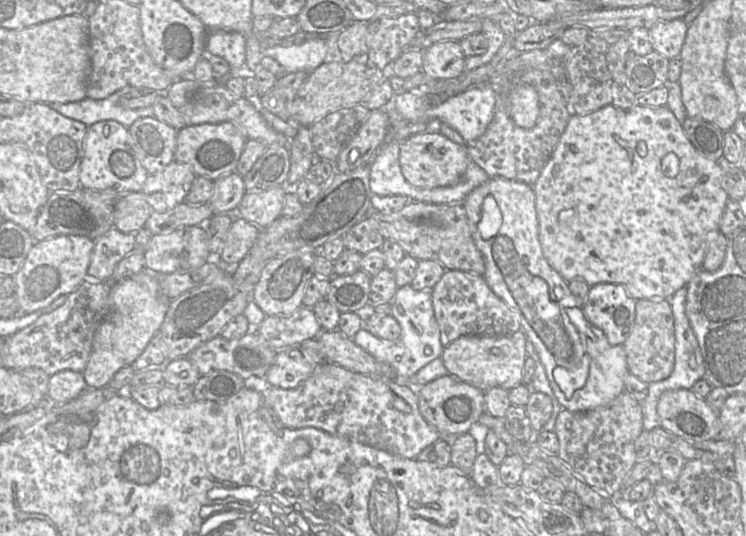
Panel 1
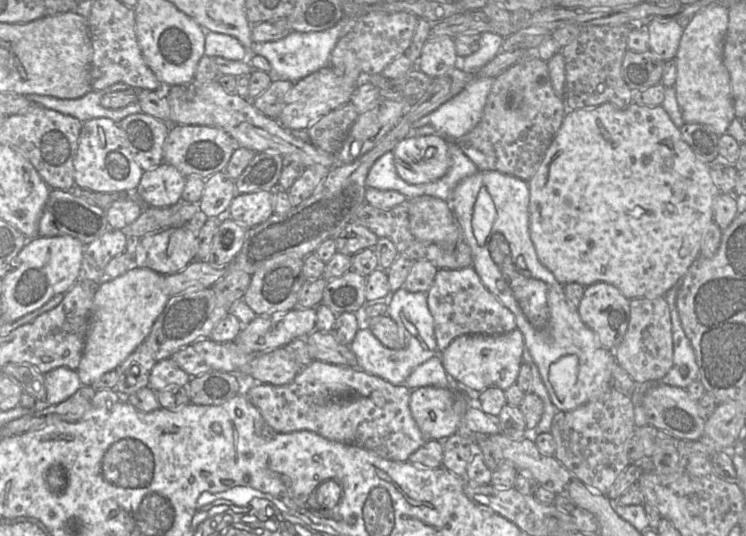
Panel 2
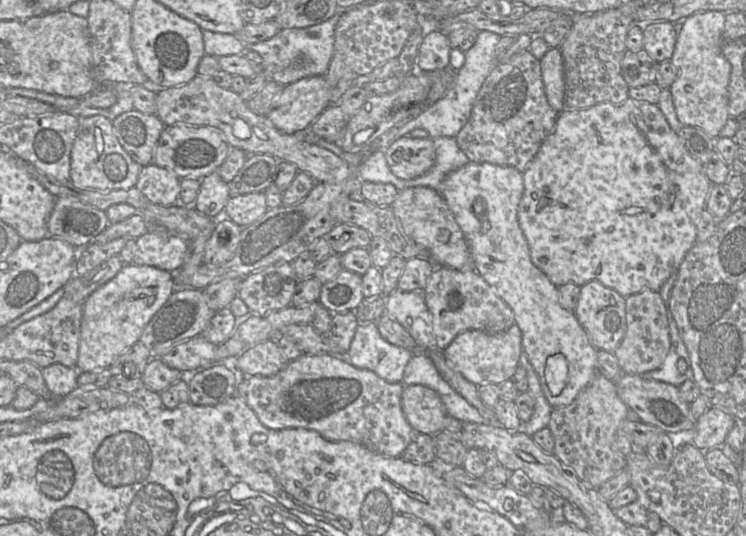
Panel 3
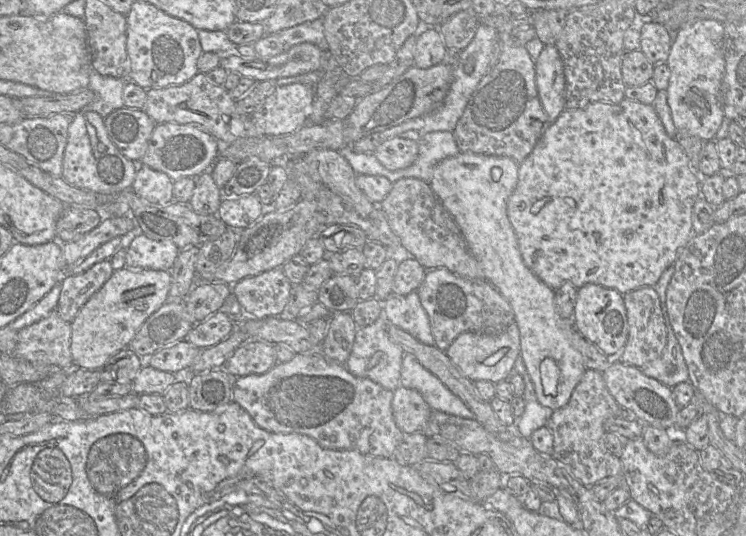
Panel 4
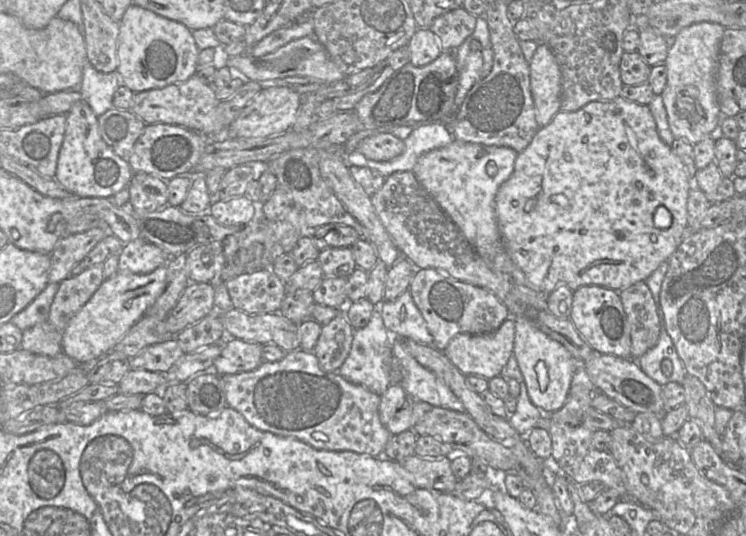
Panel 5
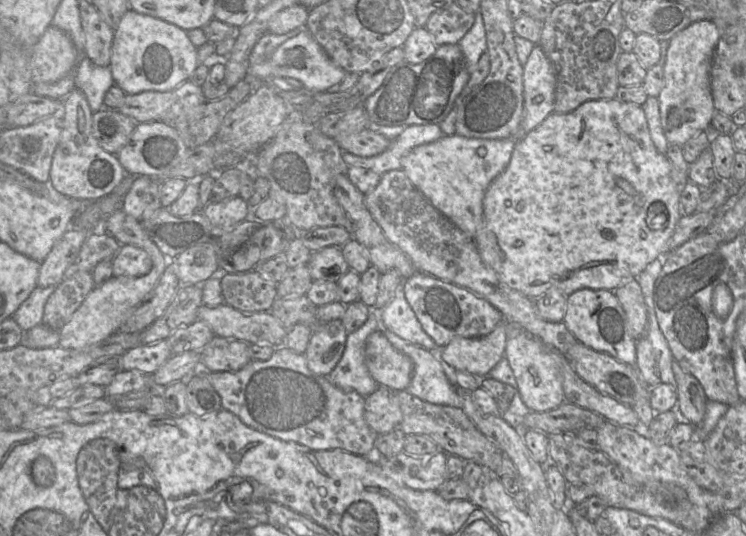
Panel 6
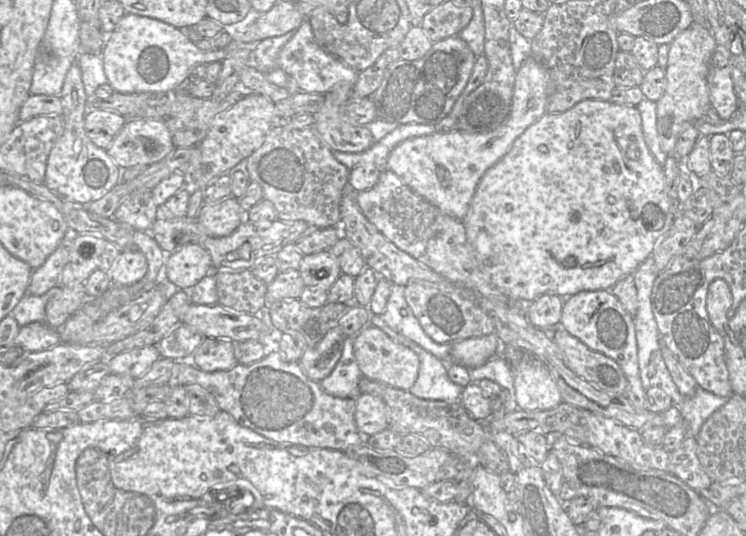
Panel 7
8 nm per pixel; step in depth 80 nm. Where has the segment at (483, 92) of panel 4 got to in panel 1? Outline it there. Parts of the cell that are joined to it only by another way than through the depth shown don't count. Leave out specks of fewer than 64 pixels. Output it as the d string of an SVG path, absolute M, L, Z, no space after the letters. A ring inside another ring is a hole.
M531 69L515 77L517 83L529 84L538 93L540 110L535 126L531 129L517 126L509 114L507 92L498 93L492 121L483 135L466 143L466 148L471 160L489 177L501 177L533 186L565 131L572 112L559 89L559 79L552 72Z

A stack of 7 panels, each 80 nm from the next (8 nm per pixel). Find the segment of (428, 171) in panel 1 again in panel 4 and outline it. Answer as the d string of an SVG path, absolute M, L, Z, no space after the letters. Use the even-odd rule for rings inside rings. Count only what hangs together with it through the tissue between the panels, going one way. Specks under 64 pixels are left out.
M399 136L382 143L374 155L388 170L396 171L410 166L418 157L418 141Z

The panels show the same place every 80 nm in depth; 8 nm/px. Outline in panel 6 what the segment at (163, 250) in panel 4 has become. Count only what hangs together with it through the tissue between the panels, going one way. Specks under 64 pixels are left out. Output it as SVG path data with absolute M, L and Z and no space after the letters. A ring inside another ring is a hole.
M125 244L112 259L113 276L141 277L153 267L148 253L142 248Z

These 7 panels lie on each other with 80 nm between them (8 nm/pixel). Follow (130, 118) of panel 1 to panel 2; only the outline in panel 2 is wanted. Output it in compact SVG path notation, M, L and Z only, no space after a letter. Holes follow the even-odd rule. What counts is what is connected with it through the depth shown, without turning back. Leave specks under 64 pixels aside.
M104 89L97 92L86 93L84 96L75 99L60 99L52 96L36 95L26 96L35 105L41 105L48 109L70 115L85 122L89 119L106 117L115 123L123 118L142 112L138 102L132 103L122 108L108 109L101 105L104 96Z

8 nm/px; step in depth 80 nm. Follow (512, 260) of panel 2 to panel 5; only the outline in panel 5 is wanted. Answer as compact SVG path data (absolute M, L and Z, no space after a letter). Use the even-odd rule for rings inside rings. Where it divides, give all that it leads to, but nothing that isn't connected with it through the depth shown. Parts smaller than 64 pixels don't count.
M454 139L447 146L420 156L412 172L485 263L512 281L514 294L537 310L548 310L546 299L549 293L526 285L525 275L506 252L498 229L495 197L499 187L513 173L516 157L517 152L508 147L486 146ZM492 165L496 167L494 174L491 171ZM513 317L515 336L513 355L523 375L532 403L544 414L559 410L566 402L577 361L558 341L543 333L526 317Z

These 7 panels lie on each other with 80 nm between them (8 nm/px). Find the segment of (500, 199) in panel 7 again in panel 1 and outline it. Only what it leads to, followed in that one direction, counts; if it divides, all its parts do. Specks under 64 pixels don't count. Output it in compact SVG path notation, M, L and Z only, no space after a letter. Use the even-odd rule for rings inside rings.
M635 104L623 110L606 105L585 115L571 114L565 131L555 147L539 178L532 186L536 197L539 241L549 265L567 282L582 280L587 285L615 283L623 285L635 300L670 299L679 289L687 286L702 268L710 234L719 230L719 224L729 199L722 186L723 171L719 163L704 157L686 136L682 124L667 106L649 107Z

